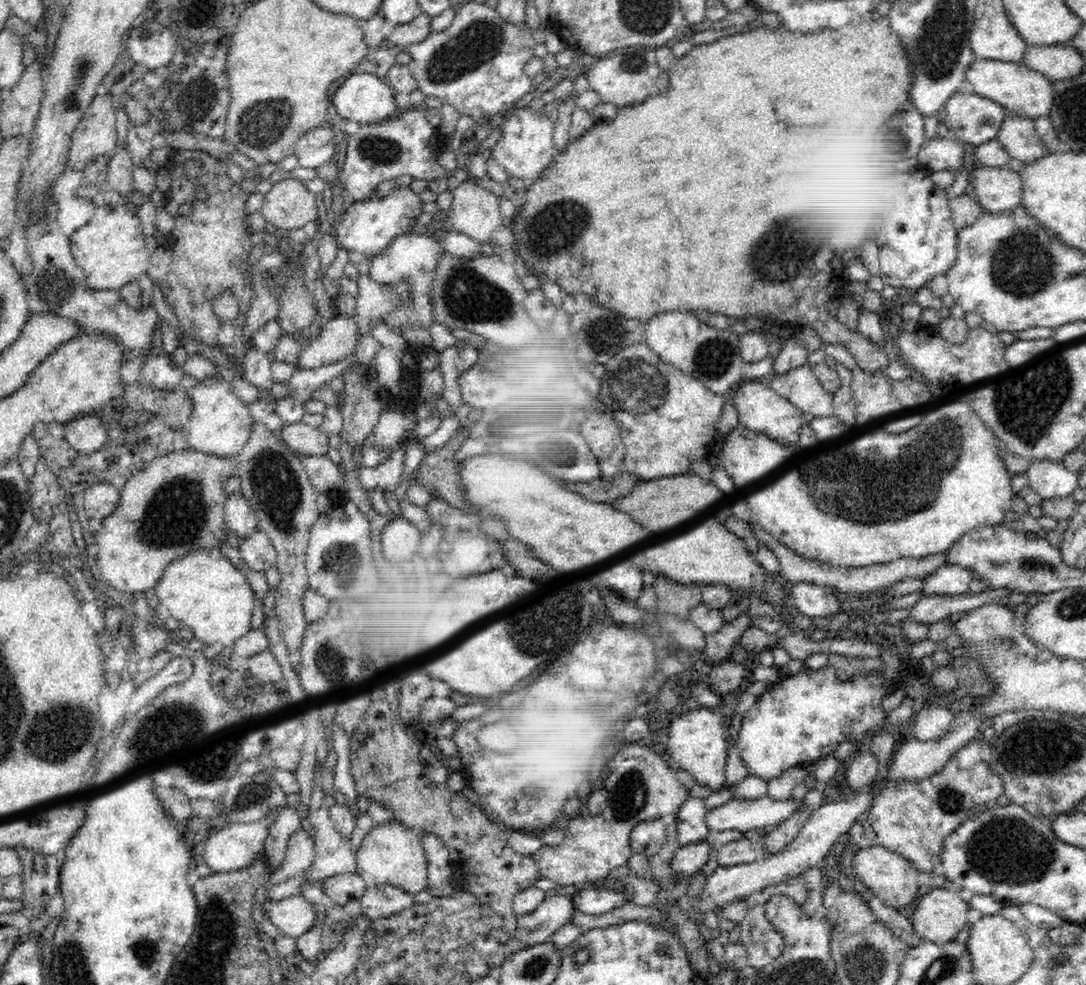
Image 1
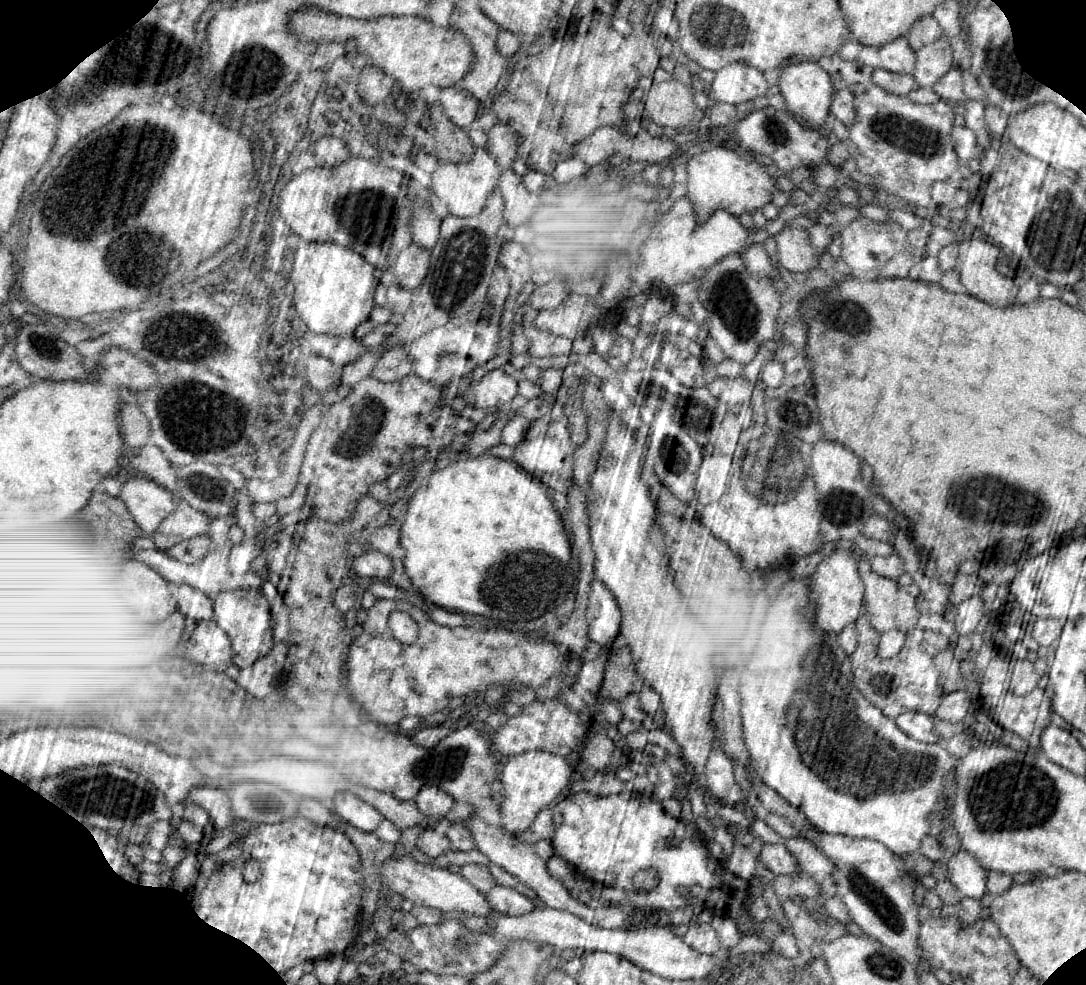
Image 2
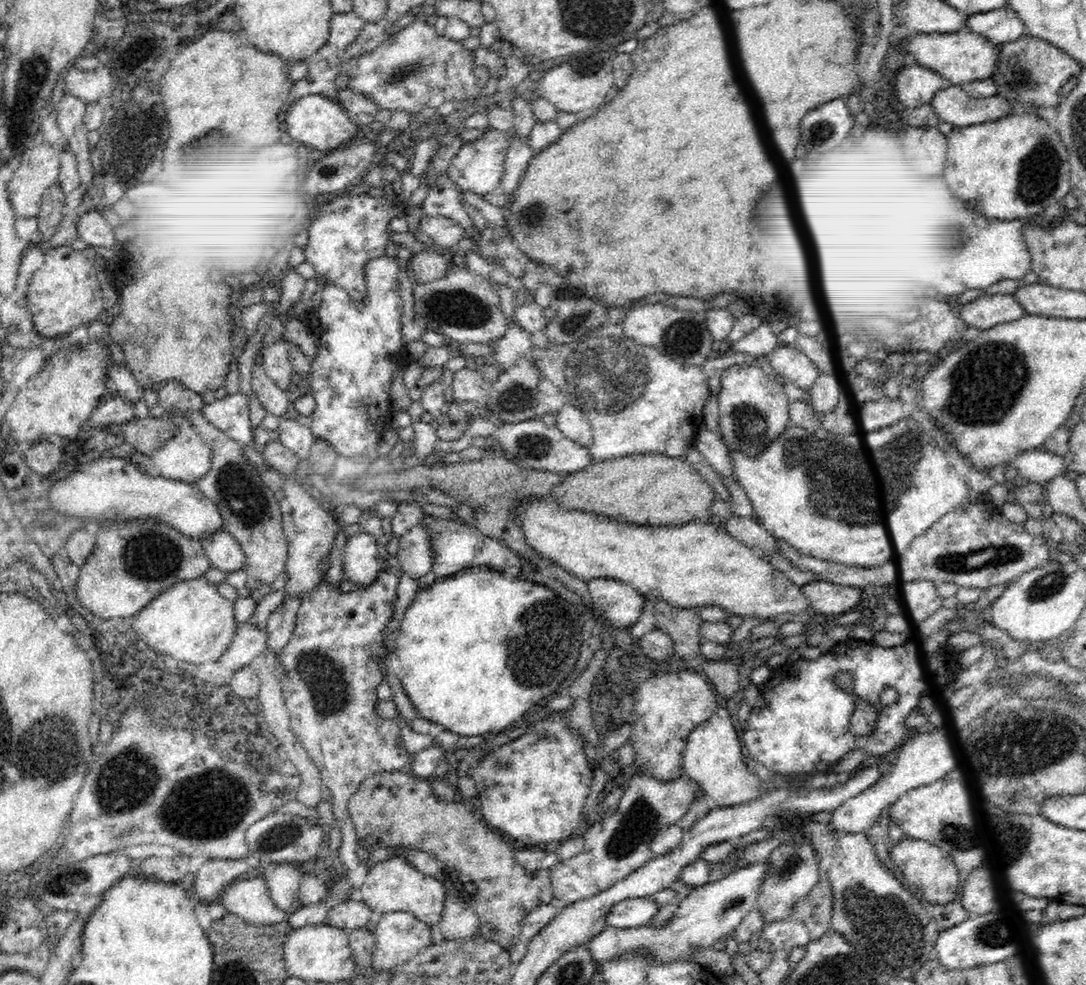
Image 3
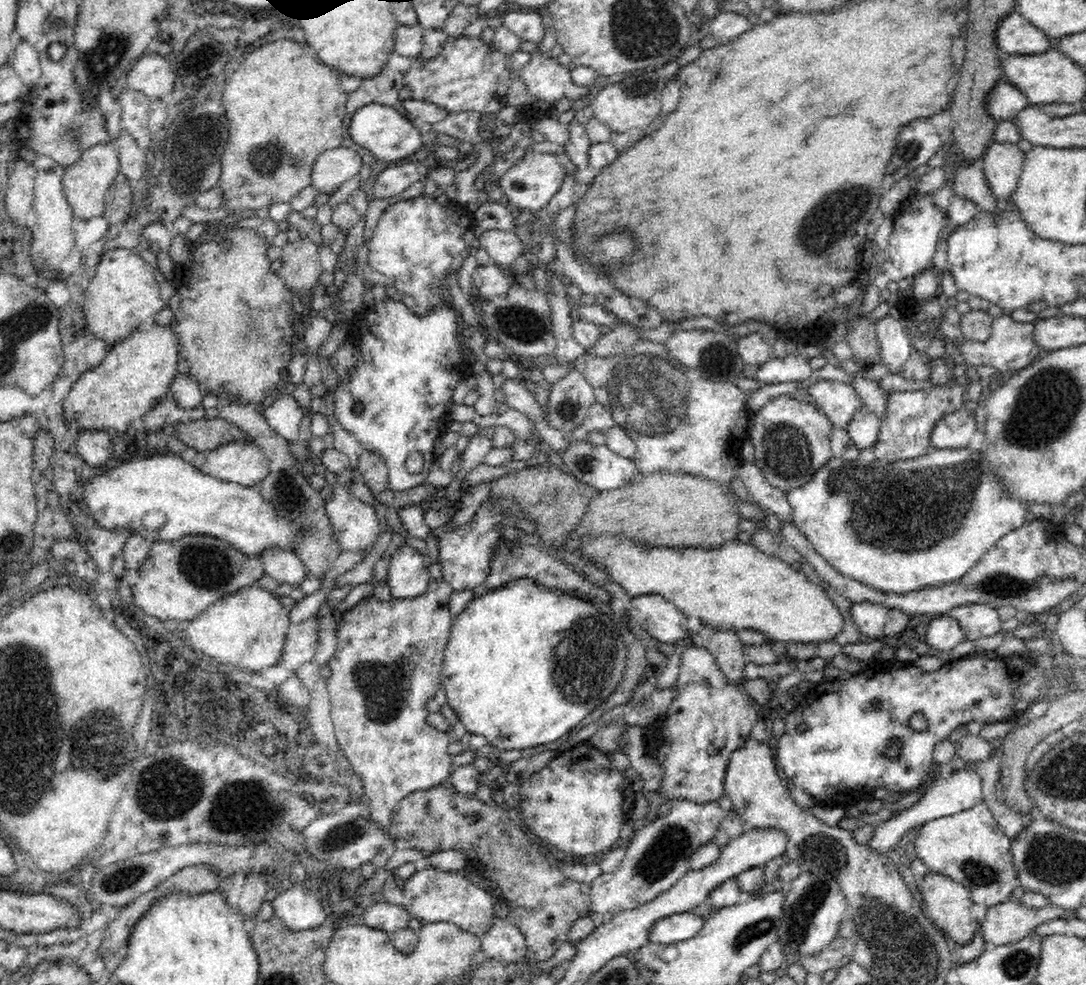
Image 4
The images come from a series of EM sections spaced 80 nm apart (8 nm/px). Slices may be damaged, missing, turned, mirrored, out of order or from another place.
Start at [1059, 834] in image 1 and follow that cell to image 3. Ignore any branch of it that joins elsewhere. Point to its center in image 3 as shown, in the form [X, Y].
[1084, 813]

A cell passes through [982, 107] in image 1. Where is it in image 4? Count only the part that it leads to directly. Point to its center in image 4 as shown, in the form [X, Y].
[1005, 102]

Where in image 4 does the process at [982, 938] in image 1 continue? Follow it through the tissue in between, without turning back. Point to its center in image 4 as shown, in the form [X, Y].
[1066, 973]

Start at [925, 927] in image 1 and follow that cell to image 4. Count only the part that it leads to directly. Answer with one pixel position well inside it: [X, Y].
[1008, 923]

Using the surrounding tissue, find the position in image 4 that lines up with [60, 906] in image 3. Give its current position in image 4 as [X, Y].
[103, 904]

